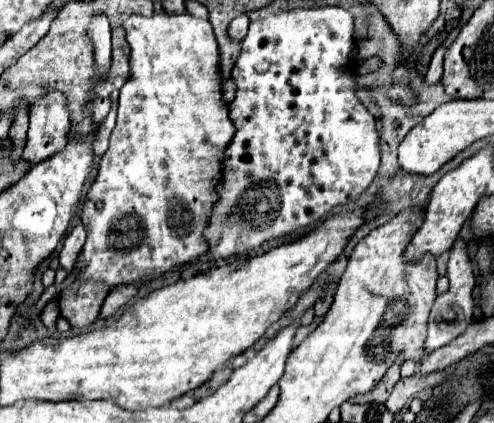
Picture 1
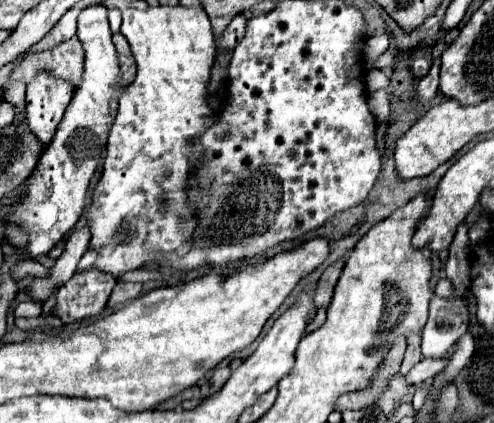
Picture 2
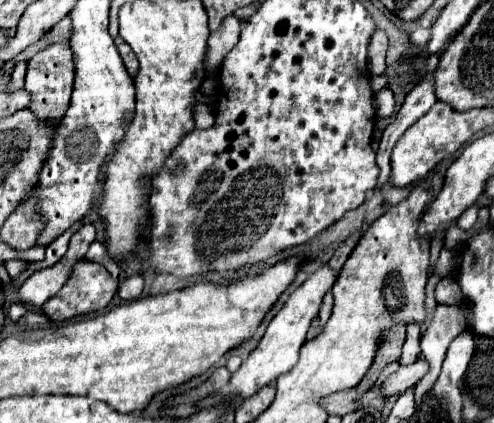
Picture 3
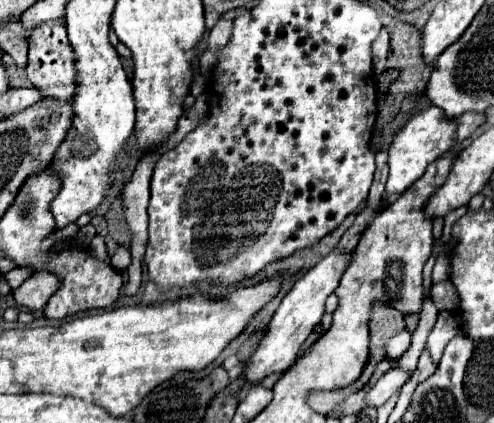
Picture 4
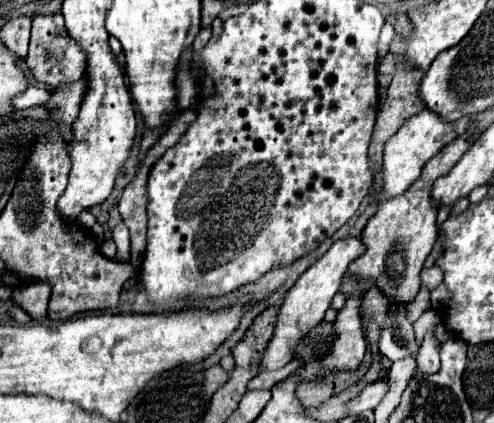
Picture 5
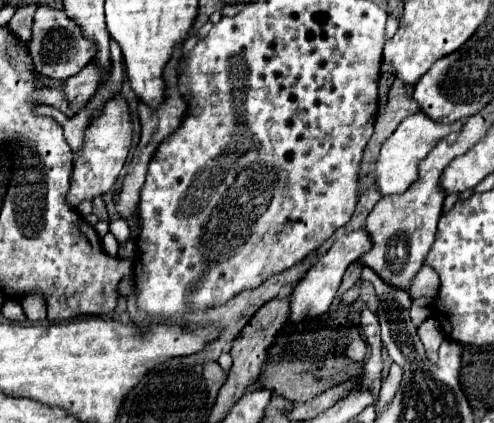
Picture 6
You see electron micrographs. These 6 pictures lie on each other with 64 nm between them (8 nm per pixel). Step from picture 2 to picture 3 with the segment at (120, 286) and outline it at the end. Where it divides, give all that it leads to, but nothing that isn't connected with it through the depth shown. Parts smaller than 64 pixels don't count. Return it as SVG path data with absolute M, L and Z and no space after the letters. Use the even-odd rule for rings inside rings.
M132 274L126 282L120 284L118 288L118 296L122 300L136 300L140 294L142 294L142 288L144 288L144 280L142 280L142 274Z

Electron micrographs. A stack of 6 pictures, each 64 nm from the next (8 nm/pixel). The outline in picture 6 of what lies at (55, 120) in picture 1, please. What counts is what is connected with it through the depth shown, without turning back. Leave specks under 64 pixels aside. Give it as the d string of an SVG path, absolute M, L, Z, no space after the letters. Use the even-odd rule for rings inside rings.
M48 4L38 6L34 14L32 40L28 44L28 50L36 70L50 80L68 80L96 56L96 44L82 36L80 26L74 20L70 20L62 8L54 8Z

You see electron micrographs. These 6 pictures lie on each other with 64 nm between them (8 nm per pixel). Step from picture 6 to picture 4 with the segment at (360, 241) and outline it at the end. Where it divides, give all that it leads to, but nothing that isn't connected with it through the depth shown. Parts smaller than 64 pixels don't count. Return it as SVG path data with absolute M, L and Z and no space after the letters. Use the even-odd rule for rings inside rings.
M334 248L314 268L310 268L300 280L296 280L296 284L284 296L280 308L272 316L264 340L260 342L258 350L254 352L254 356L250 358L250 362L244 370L246 382L260 382L264 376L268 376L272 372L286 372L294 364L300 346L312 334L314 326L322 320L326 298L338 288L338 282L340 282L344 270L348 268L350 260L352 260L352 252L344 252L344 250Z

